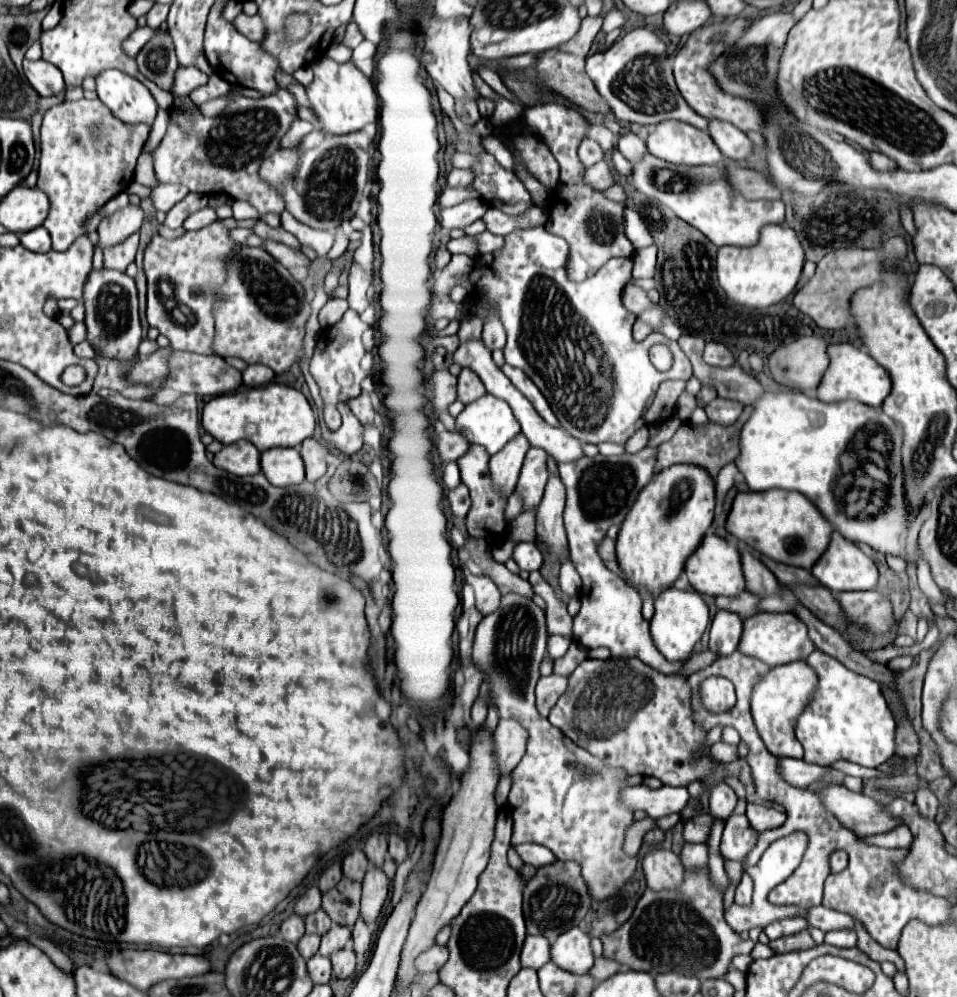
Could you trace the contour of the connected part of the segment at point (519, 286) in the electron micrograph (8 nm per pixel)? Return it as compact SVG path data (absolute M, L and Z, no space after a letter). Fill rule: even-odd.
M544 226L516 228L504 236L504 246L500 250L476 258L474 270L478 270L478 282L470 294L468 310L480 320L486 320L486 310L496 308L498 318L508 334L508 344L504 348L506 362L524 370L524 374L540 388L556 418L560 420L560 426L570 436L590 444L624 444L638 428L644 426L644 410L650 398L656 394L660 382L670 378L688 380L692 376L692 364L678 342L672 342L662 334L650 334L644 342L636 342L632 338L634 314L622 304L622 290L632 278L632 258L612 258L594 276L574 282L566 268L568 250L570 248L566 240L548 232ZM654 344L666 344L672 350L674 366L668 372L658 372L652 366L648 350Z

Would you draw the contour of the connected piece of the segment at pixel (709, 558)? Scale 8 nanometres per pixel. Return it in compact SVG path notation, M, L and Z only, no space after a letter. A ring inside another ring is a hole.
M706 534L696 554L692 554L686 562L684 574L688 576L692 588L706 596L736 596L746 590L744 584L744 572L740 564L740 550L736 544L730 544L726 538L720 538L716 534Z

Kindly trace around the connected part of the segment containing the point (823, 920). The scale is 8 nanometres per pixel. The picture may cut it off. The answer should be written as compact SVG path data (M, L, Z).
M814 906L814 908L810 908L806 920L808 920L808 926L820 928L824 932L838 930L838 928L854 928L852 916L848 916L844 912L838 912L838 910L830 910L826 906Z

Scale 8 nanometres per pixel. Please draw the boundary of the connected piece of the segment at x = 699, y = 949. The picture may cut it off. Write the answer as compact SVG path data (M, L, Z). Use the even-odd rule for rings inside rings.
M708 866L706 868L686 868L684 882L676 890L654 892L648 888L638 900L630 920L626 920L612 934L606 934L600 938L604 944L604 956L618 960L622 966L628 966L630 970L642 970L648 974L660 974L660 972L674 970L684 976L698 976L700 980L722 978L730 968L732 956L750 954L756 944L752 940L742 940L736 932L732 932L722 912L724 912L724 892L712 884Z

